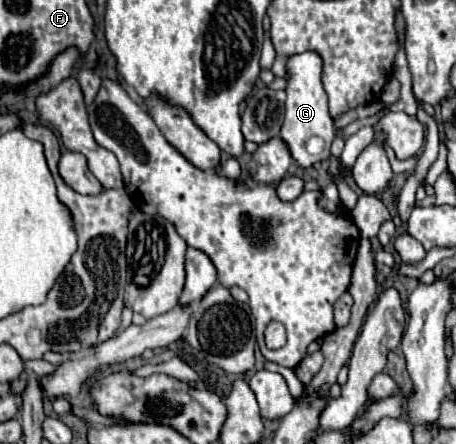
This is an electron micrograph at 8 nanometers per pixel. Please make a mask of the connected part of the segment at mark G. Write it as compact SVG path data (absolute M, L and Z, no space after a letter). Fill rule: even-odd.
M305 52L289 58L289 82L285 102L285 122L281 126L281 140L287 144L291 158L301 168L311 168L315 162L329 158L329 148L335 138L333 118L327 110L327 94L321 82L321 58L315 52Z

